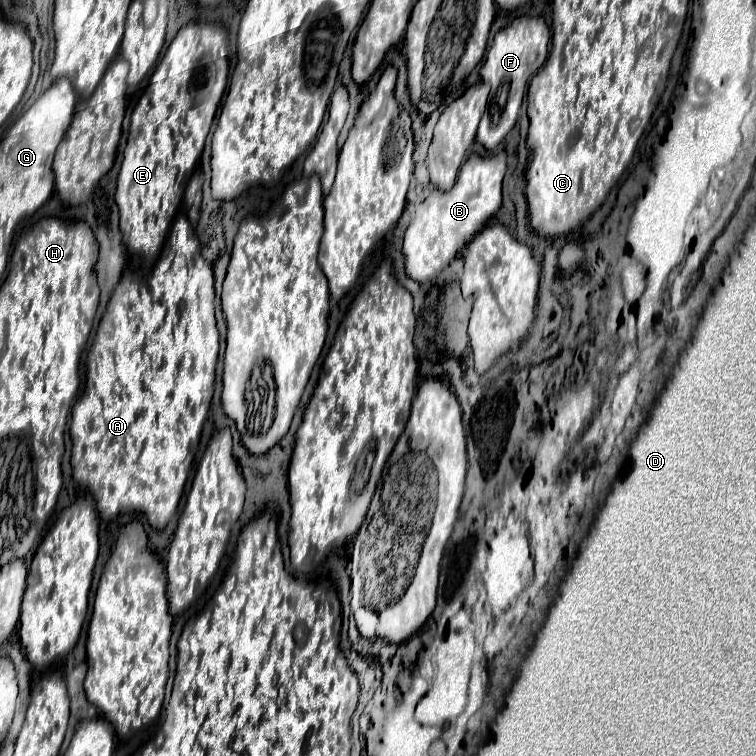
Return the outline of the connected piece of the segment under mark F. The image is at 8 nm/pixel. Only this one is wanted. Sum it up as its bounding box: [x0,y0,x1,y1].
[476,17,550,149]

